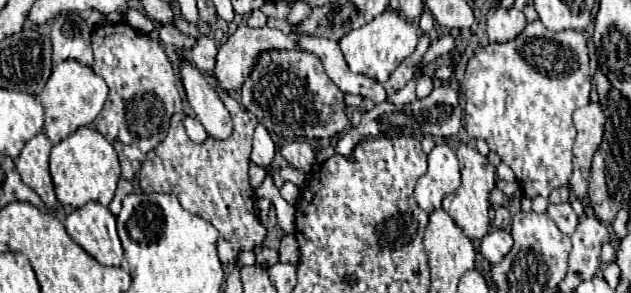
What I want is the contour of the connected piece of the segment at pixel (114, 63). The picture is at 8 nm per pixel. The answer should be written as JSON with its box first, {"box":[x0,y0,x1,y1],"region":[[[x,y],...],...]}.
{"box":[91,22,183,180],"region":[[[125,22],[95,28],[91,40],[95,54],[93,72],[109,86],[109,96],[95,120],[95,128],[99,126],[99,132],[117,150],[121,160],[121,178],[133,180],[145,154],[167,136],[171,116],[183,110],[177,76],[159,42],[137,32]]]}

